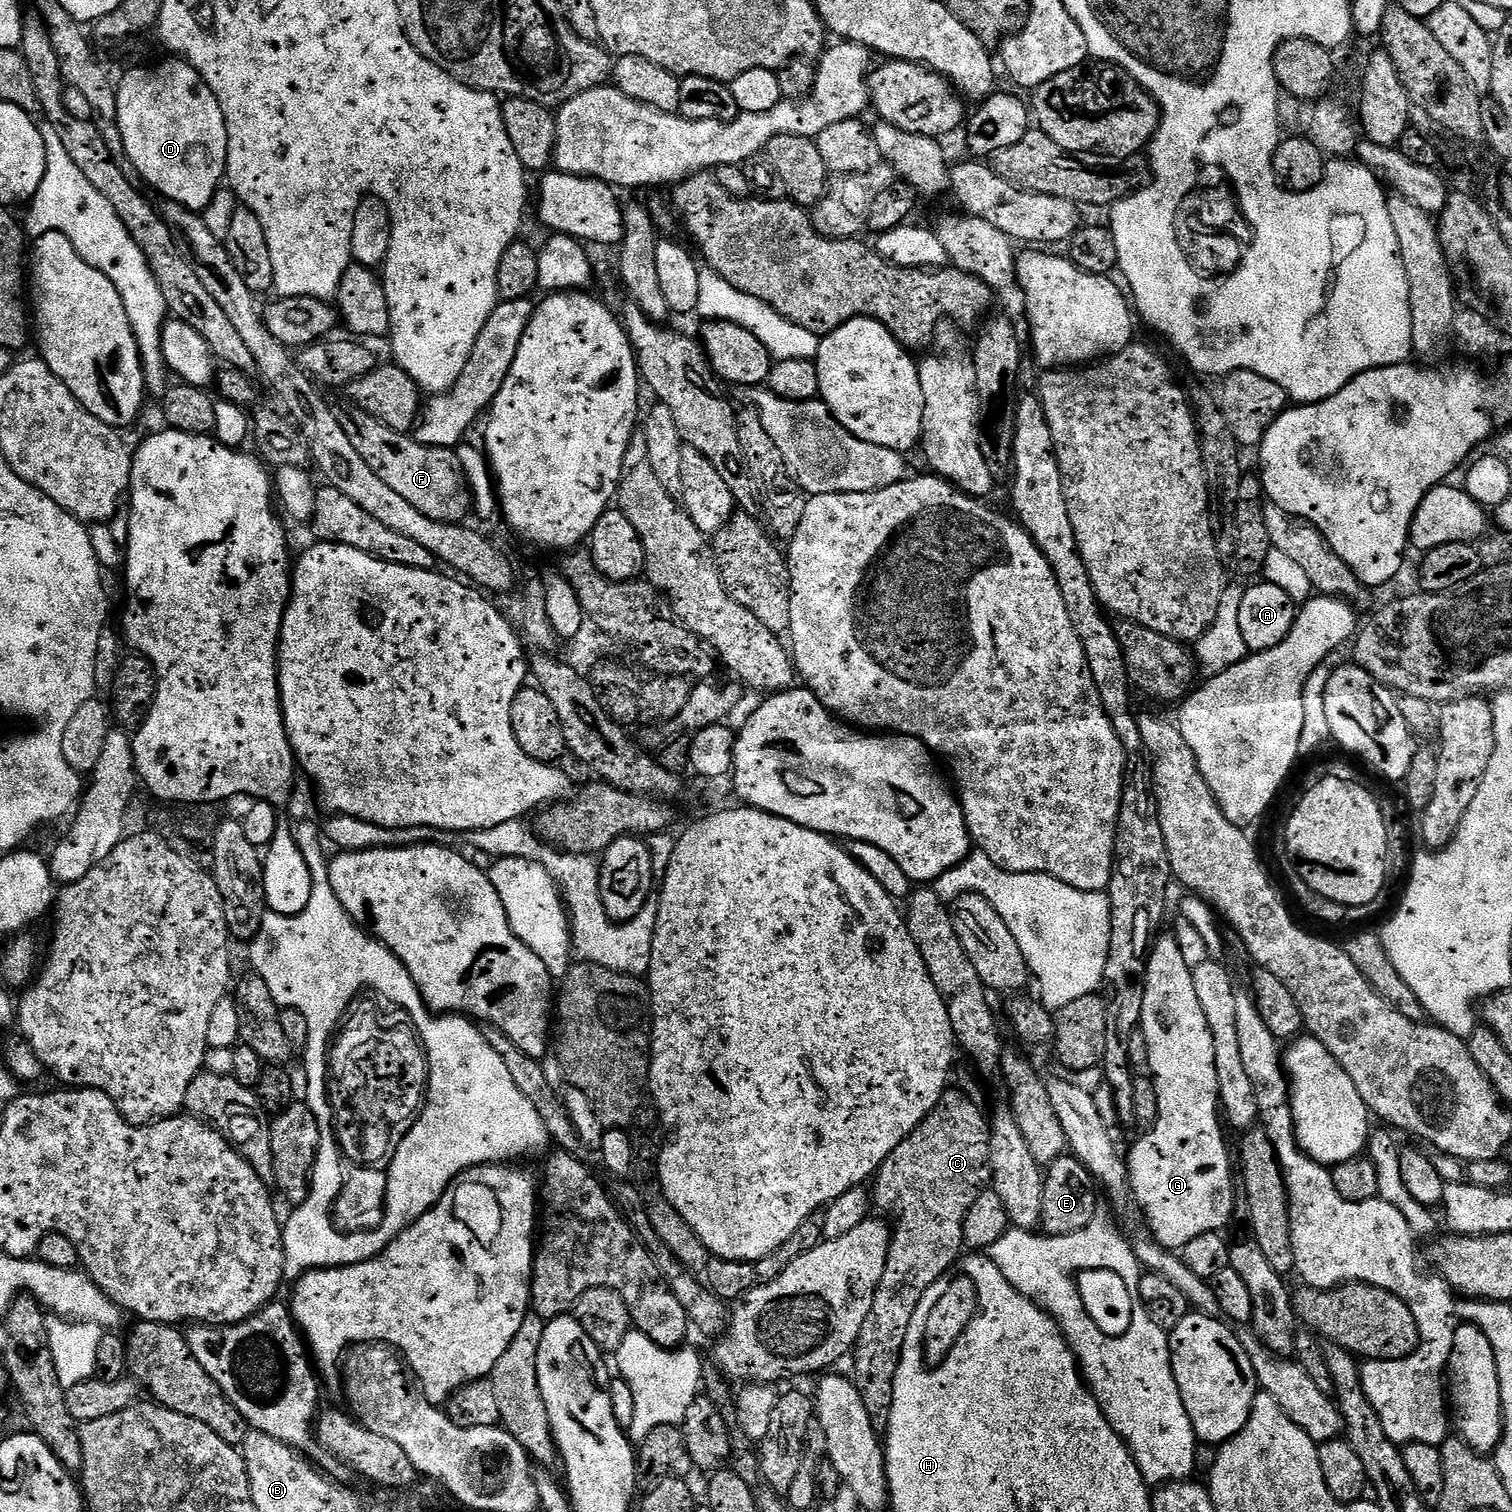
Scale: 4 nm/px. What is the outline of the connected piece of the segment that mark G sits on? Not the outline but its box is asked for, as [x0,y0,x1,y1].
[1126,934,1238,1250]

